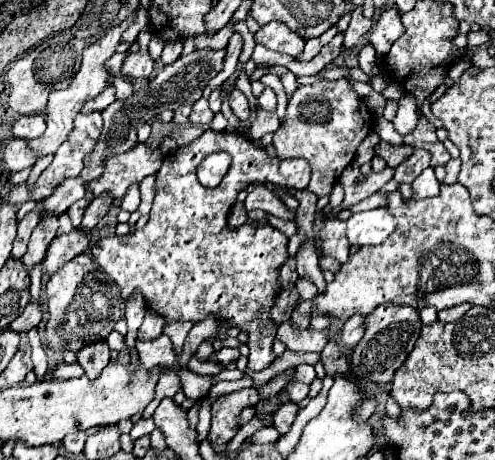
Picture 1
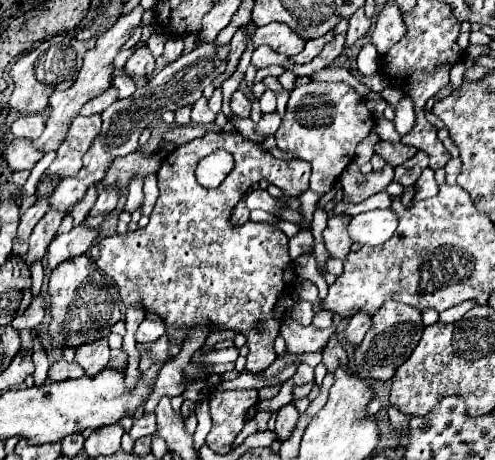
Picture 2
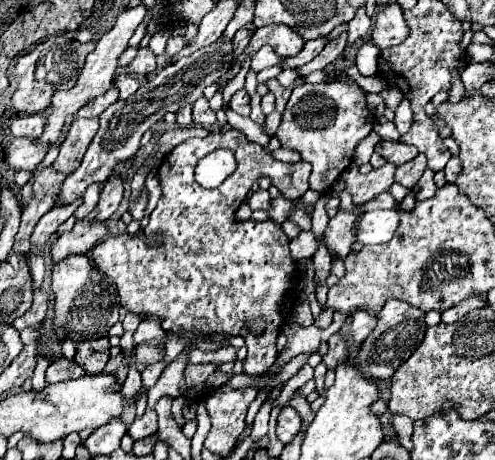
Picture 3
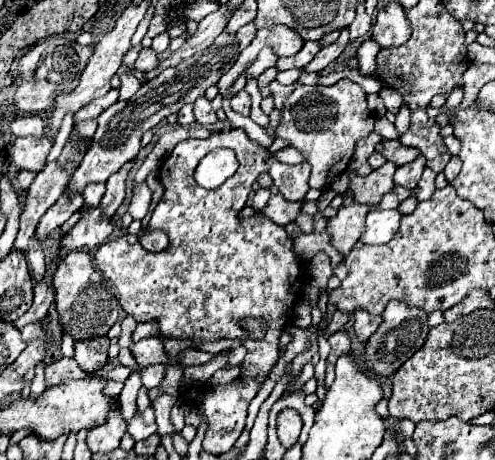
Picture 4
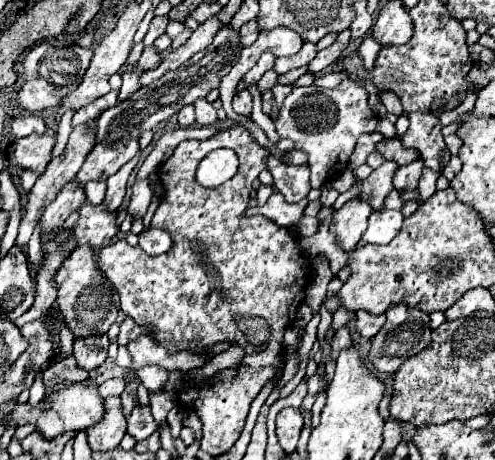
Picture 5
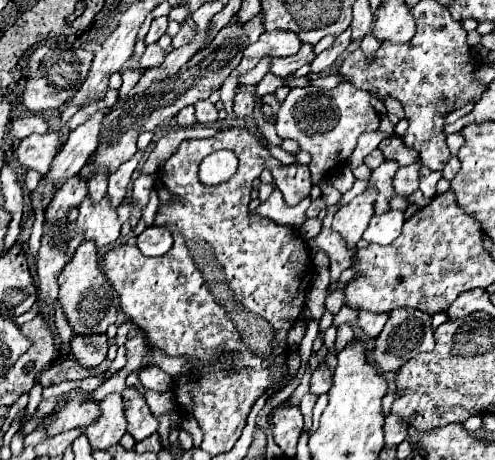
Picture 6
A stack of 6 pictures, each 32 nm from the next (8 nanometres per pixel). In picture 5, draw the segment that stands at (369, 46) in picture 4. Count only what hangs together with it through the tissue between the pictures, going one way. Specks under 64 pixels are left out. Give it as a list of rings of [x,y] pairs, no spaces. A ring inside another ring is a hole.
[[[366,36],[366,38],[362,40],[362,44],[360,44],[360,56],[362,56],[366,68],[372,68],[378,50],[380,50],[380,44],[378,44],[372,36]]]

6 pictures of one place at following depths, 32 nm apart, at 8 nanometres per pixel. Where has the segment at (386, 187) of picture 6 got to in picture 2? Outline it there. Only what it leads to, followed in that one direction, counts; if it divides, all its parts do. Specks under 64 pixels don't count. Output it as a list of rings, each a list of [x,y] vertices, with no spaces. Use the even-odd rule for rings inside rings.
[[[352,162],[340,176],[344,192],[348,194],[352,204],[364,202],[366,198],[386,190],[386,186],[392,180],[394,180],[394,168],[390,164],[386,164],[382,170],[372,170],[370,174],[362,174],[358,170],[358,164]]]

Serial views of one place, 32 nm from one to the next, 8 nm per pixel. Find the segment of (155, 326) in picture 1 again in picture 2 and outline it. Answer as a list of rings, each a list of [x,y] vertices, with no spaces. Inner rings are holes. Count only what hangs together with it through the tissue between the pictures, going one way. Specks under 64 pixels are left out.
[[[147,313],[136,331],[135,339],[137,343],[154,342],[164,334],[164,322],[158,316]]]

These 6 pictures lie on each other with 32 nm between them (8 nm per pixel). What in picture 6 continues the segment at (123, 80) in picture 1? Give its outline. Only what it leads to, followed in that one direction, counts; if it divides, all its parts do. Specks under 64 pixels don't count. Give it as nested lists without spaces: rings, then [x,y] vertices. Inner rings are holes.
[[[126,70],[126,72],[122,72],[122,86],[120,86],[120,96],[126,96],[128,94],[128,90],[140,80],[140,76],[142,76],[142,70]]]

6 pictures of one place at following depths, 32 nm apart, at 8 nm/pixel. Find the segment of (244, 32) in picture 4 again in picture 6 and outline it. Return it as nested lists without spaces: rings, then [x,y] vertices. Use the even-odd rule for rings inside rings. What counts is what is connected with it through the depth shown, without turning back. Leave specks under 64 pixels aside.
[[[260,12],[260,14],[256,14],[252,20],[248,20],[248,22],[244,24],[244,30],[248,32],[250,42],[256,42],[256,40],[260,38],[260,34],[264,32],[264,24],[262,24],[262,12]]]

